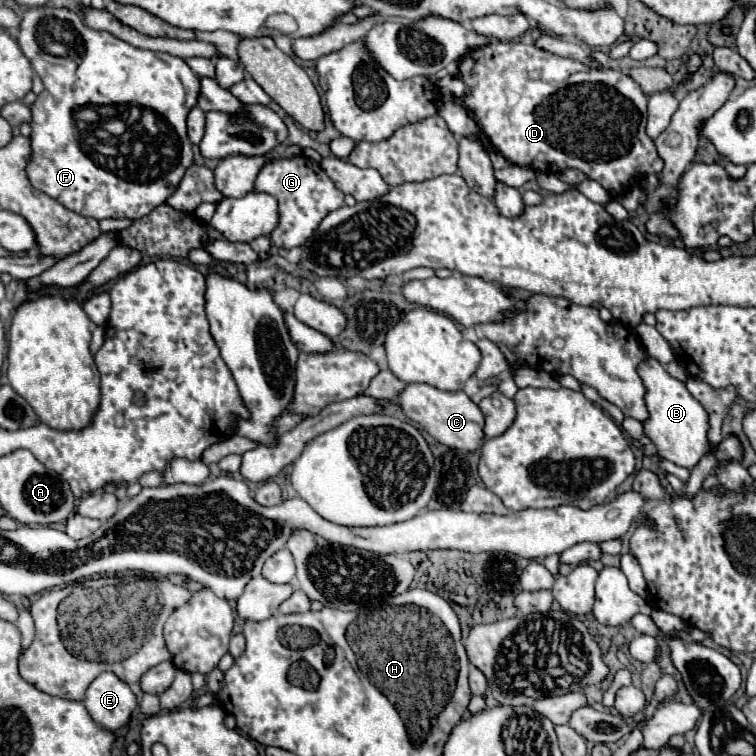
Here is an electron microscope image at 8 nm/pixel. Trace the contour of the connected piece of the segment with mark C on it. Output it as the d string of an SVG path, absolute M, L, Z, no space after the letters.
M408 384L396 398L396 404L402 408L404 416L412 422L420 424L434 440L458 448L464 452L480 450L480 444L484 442L484 416L464 392L444 392L430 384Z

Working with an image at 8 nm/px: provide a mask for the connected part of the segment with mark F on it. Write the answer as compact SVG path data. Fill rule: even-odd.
M28 8L18 30L18 46L44 82L44 92L32 106L32 160L26 168L32 186L64 204L68 210L96 220L138 220L156 206L164 204L168 196L176 192L186 168L192 164L192 144L186 136L186 116L190 108L196 106L200 78L182 58L164 52L140 50L110 32L92 30L76 12L68 8ZM86 104L114 106L114 118L120 118L126 124L126 132L120 136L112 136L106 130L78 132L72 110Z

